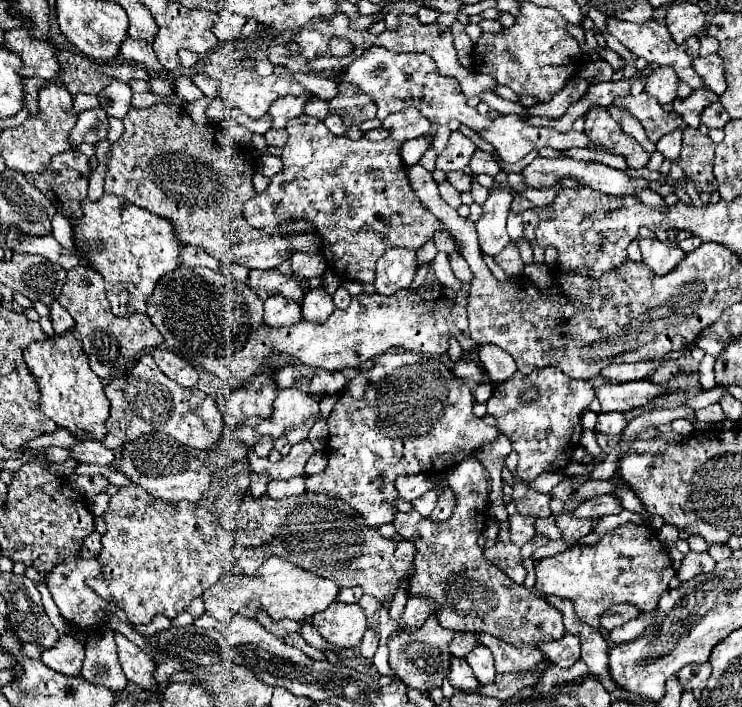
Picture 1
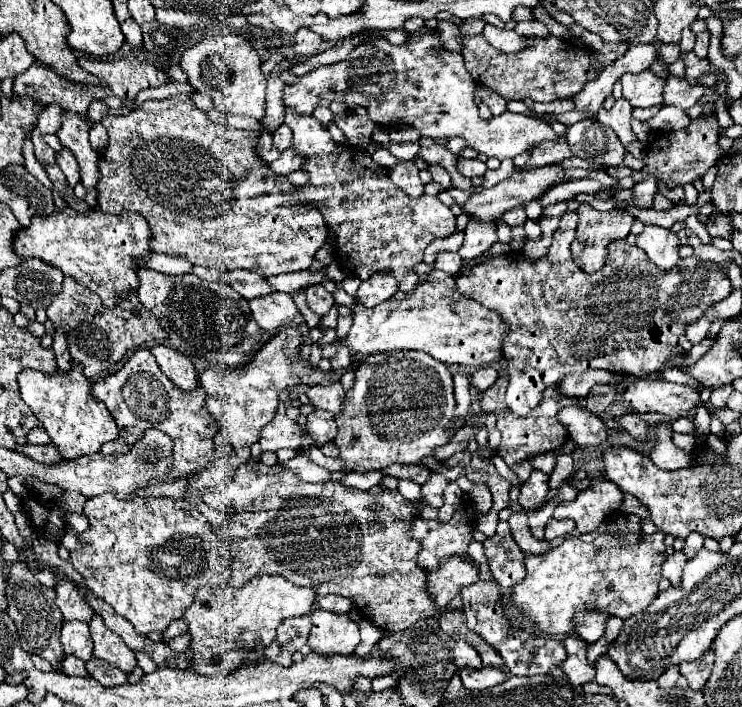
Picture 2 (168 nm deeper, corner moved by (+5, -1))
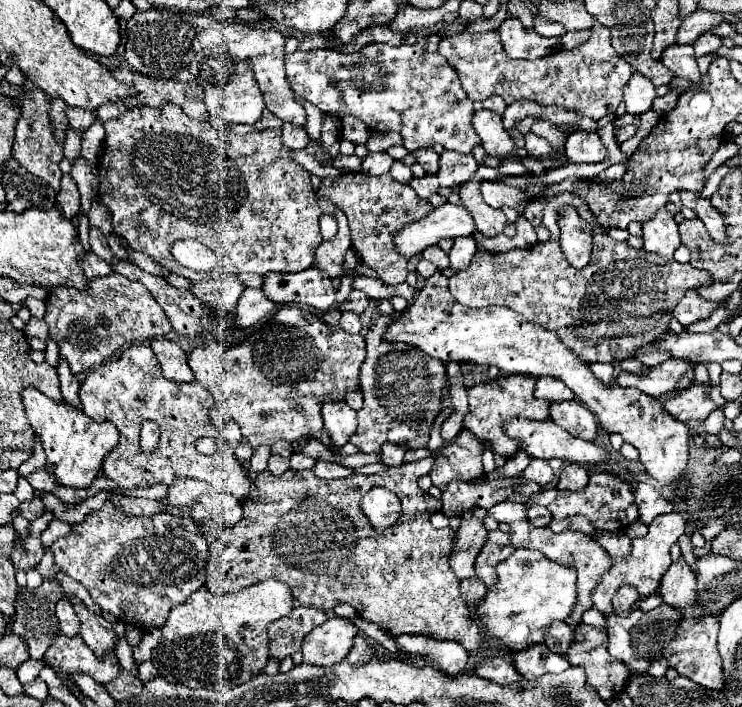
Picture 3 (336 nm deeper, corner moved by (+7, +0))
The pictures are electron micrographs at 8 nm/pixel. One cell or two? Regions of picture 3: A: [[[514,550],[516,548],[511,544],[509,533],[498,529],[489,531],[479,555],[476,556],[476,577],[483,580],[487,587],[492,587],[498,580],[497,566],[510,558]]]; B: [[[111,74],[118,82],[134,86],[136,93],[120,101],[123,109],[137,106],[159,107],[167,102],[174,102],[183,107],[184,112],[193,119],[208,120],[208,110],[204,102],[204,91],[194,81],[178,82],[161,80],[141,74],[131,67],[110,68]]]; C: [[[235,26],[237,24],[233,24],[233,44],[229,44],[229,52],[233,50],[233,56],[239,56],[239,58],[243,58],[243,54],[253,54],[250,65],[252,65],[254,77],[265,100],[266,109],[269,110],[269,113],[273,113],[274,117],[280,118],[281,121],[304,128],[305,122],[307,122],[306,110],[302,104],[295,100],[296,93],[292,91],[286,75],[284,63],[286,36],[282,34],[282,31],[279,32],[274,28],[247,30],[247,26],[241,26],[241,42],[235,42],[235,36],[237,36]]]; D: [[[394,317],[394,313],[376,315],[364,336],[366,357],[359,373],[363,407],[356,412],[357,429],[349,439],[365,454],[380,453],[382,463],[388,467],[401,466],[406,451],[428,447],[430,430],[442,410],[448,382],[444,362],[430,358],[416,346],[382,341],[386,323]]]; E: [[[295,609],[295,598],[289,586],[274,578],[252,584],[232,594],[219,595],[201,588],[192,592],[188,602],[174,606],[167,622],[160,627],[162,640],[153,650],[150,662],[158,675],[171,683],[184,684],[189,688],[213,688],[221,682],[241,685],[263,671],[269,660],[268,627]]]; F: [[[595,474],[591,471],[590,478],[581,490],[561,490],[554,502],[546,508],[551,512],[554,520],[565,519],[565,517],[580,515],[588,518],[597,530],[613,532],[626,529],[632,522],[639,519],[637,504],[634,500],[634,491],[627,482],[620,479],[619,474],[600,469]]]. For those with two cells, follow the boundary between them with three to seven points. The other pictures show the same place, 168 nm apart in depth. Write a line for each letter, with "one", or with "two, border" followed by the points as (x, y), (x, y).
A: one
B: one
C: one
D: two, border (406, 450), (400, 445), (386, 442), (380, 448), (380, 453)
E: one
F: one

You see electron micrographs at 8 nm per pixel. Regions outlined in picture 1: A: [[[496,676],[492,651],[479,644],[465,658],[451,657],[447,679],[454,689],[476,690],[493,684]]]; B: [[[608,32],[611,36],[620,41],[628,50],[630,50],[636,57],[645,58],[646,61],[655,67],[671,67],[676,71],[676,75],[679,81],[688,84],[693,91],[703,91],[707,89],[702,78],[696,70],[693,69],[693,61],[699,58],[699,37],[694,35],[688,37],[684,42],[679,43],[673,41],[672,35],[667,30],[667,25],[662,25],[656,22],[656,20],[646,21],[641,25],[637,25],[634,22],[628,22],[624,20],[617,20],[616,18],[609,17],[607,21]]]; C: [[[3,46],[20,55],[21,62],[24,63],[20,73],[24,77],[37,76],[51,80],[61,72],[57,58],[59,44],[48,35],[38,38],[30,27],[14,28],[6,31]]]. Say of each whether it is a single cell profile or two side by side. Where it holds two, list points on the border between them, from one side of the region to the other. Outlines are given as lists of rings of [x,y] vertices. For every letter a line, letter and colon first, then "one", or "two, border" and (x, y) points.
A: two, border (465, 658), (464, 660), (480, 684)
B: one
C: one

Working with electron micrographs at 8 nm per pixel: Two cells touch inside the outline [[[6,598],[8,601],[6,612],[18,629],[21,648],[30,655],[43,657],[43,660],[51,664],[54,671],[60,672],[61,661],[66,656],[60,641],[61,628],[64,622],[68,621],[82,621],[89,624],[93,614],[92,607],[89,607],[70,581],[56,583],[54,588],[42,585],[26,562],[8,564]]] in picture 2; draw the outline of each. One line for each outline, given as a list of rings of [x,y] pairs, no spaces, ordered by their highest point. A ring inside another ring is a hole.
[[[13,562],[8,564],[6,598],[8,601],[6,612],[18,629],[21,648],[30,655],[43,657],[54,671],[60,672],[61,661],[66,656],[60,641],[64,619],[61,610],[55,604],[55,588],[42,585],[26,562]]]
[[[61,581],[55,584],[55,604],[62,612],[64,622],[82,621],[89,624],[92,618],[92,607],[85,602],[85,599],[70,581]]]

